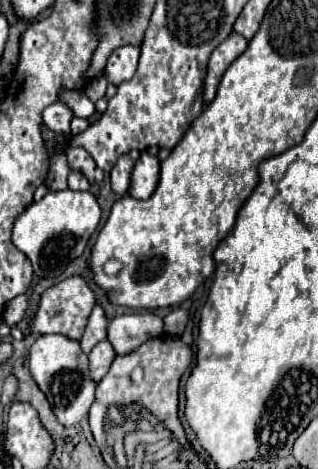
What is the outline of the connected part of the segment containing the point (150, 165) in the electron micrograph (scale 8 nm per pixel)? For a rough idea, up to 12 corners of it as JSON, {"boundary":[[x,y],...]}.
{"boundary":[[142,152],[130,196],[146,200],[160,180],[158,156]]}

